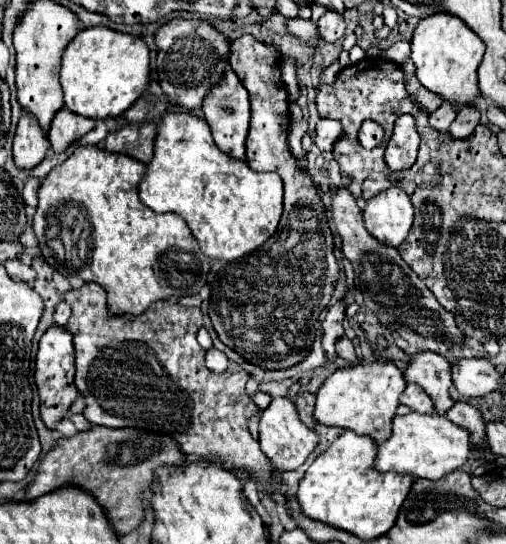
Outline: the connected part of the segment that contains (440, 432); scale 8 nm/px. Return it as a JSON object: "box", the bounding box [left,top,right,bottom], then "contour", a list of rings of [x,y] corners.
{"box":[375,413,471,479],"contour":[[[407,413],[403,417],[393,417],[391,437],[377,445],[377,457],[375,457],[375,469],[395,471],[395,473],[407,473],[411,477],[421,479],[439,479],[447,473],[455,471],[457,467],[465,465],[471,455],[471,443],[469,433],[461,429],[459,425],[451,423],[447,417],[441,415],[419,415],[419,413]]]}

